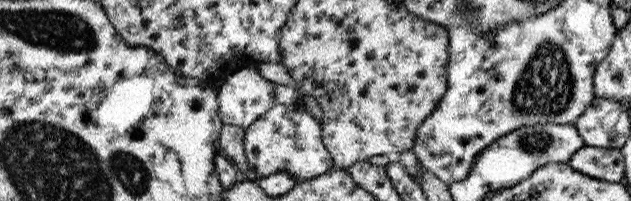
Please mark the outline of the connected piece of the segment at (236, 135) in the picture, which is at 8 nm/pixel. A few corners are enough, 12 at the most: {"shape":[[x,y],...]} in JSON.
{"shape":[[224,125],[222,151],[246,179],[260,177],[246,159],[245,130]]}

